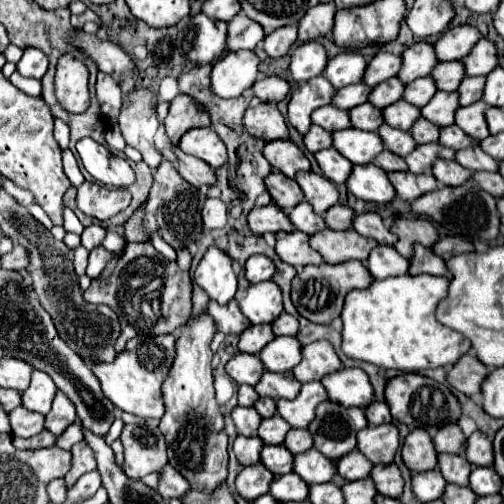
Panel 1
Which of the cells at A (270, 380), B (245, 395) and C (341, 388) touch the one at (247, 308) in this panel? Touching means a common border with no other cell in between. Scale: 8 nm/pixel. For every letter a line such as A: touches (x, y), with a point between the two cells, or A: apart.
A: apart
B: apart
C: apart

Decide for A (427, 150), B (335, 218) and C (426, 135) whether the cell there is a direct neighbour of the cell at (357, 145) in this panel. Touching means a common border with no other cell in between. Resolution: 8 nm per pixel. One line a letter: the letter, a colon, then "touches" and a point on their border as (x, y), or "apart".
A: apart
B: apart
C: apart

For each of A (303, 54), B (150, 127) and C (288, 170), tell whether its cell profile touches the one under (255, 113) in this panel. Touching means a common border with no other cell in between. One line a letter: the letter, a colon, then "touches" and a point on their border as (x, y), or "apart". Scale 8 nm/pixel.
A: apart
B: apart
C: touches (276, 139)

